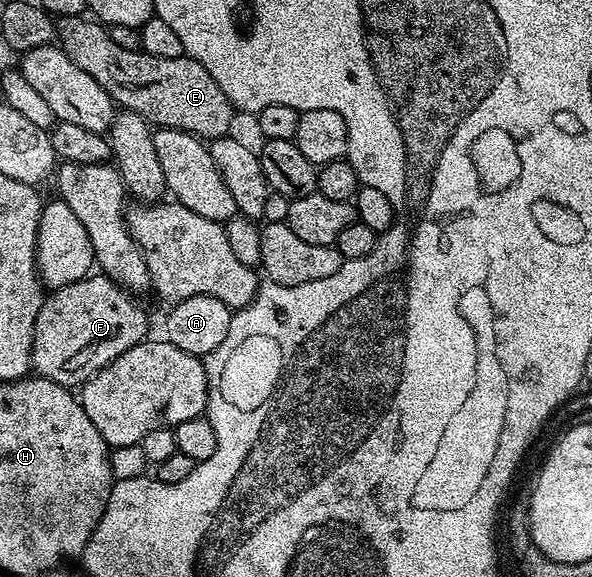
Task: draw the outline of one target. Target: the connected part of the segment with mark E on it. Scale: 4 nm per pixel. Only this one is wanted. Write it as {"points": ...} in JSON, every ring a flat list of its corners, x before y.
{"points":[[90,16,58,18,56,38,72,64,84,68,123,111,139,114,154,128,181,130,203,140,229,135,235,107,220,84,212,80,212,72,194,58,165,58,146,54,141,49,120,48,112,40,109,29]]}

